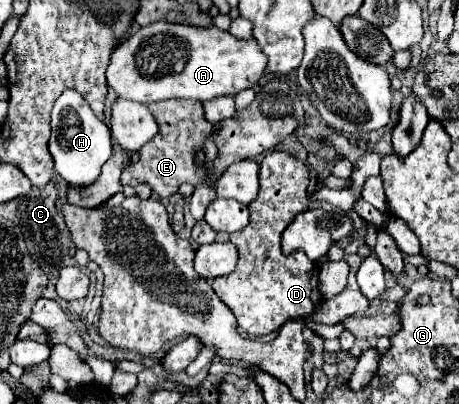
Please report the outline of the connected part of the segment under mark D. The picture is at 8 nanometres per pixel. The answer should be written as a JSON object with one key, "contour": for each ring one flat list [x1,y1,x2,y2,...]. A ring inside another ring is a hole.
{"contour":[[269,152,259,170,259,196,249,204,249,224,231,234,231,242,239,250,235,272,213,282,215,294,235,314,237,324,249,336,265,336,279,330,287,320,309,318,321,304,319,294,319,264,311,262,305,252,283,254,281,234,291,220,307,208,309,168,287,152]]}

